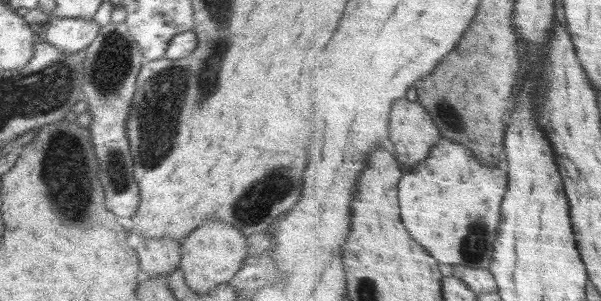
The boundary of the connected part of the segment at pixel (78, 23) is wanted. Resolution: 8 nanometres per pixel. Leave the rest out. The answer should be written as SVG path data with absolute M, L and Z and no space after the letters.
M51 18L45 29L44 32L39 33L44 41L51 42L62 52L75 53L84 51L95 37L97 37L100 25L93 18Z

